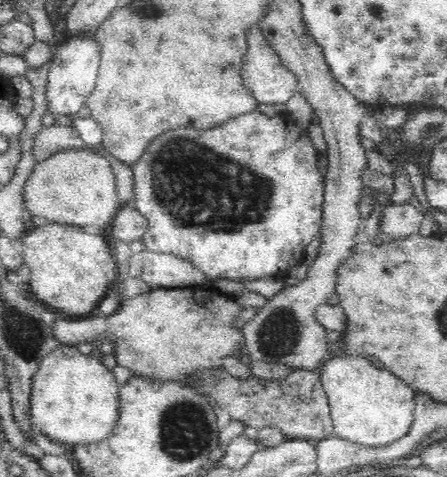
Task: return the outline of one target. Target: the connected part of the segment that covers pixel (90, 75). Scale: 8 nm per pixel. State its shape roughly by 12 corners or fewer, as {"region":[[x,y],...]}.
{"region":[[94,35],[56,46],[46,109],[58,122],[93,93],[99,52]]}

